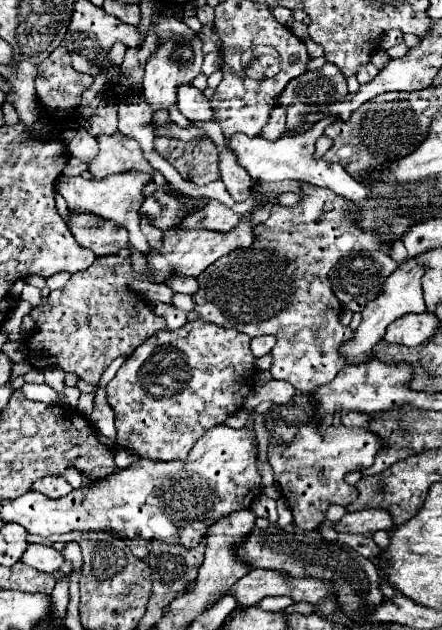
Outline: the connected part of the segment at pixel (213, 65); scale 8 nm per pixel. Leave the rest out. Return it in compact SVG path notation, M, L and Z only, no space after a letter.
M218 51L208 53L204 56L202 64L202 73L207 77L215 71L219 70L221 64L221 56Z

